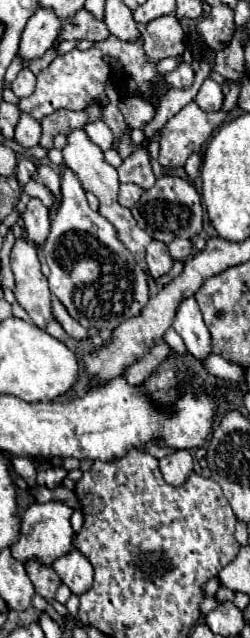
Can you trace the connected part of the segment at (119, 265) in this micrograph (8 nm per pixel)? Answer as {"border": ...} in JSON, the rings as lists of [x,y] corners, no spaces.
{"border":[[[72,169],[62,171],[62,205],[50,217],[50,235],[44,243],[50,267],[50,291],[82,327],[114,331],[122,321],[140,315],[148,303],[148,279],[132,253],[116,237],[116,229],[98,211],[88,207],[84,189]]]}

